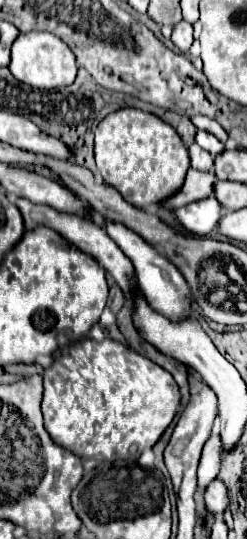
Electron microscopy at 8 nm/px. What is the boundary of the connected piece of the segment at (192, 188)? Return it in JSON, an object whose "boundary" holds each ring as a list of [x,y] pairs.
{"boundary":[[[189,170],[185,176],[185,182],[181,186],[181,190],[177,190],[177,194],[169,196],[169,200],[165,200],[165,208],[181,208],[189,202],[201,200],[201,198],[209,198],[213,194],[213,182],[215,182],[215,174],[213,172],[199,172],[199,170]]]}

